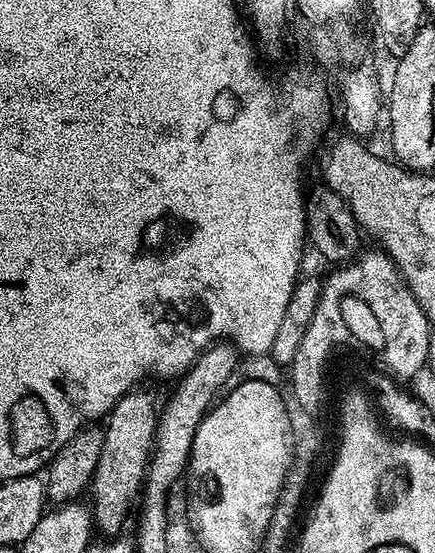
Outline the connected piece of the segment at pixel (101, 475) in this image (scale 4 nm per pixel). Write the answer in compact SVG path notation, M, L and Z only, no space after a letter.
M132 391L115 403L105 418L101 459L97 459L97 471L89 486L89 508L93 525L100 534L118 534L131 509L131 503L140 496L145 484L151 450L155 447L155 428L159 426L160 410L155 409L155 397L151 393Z

